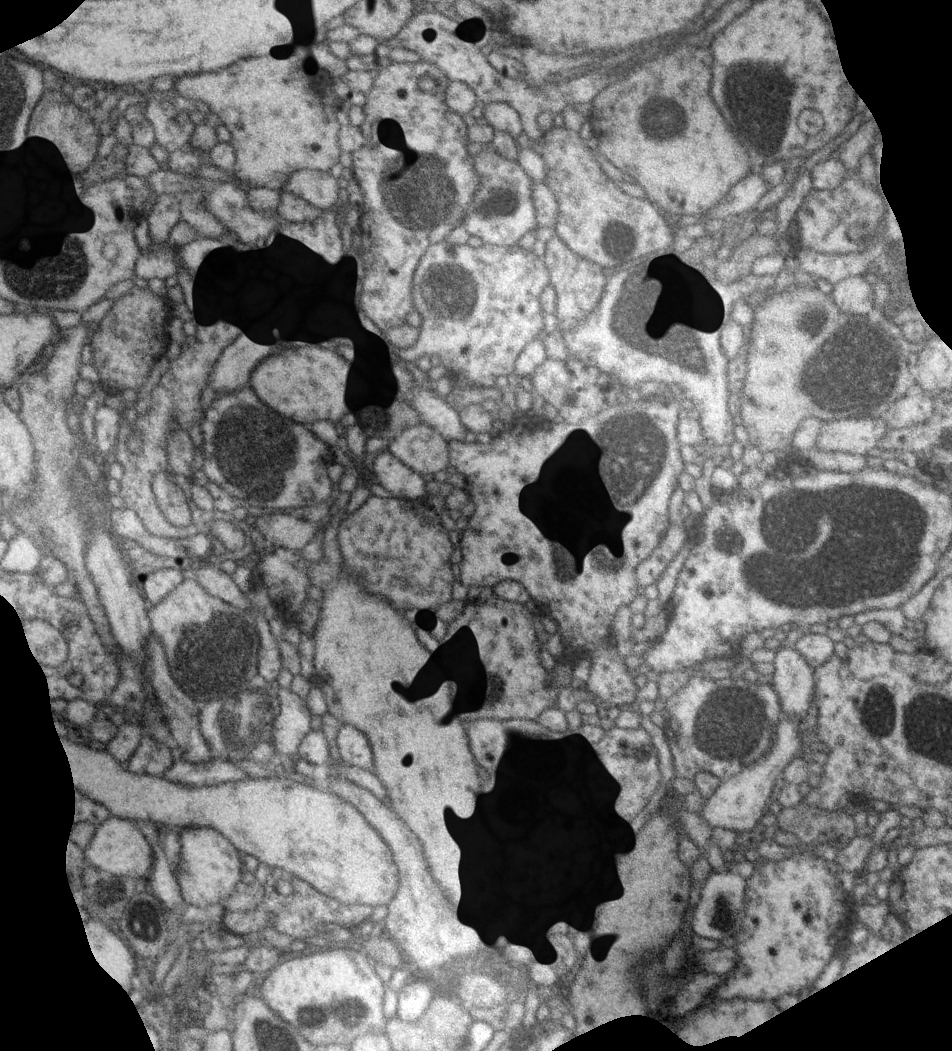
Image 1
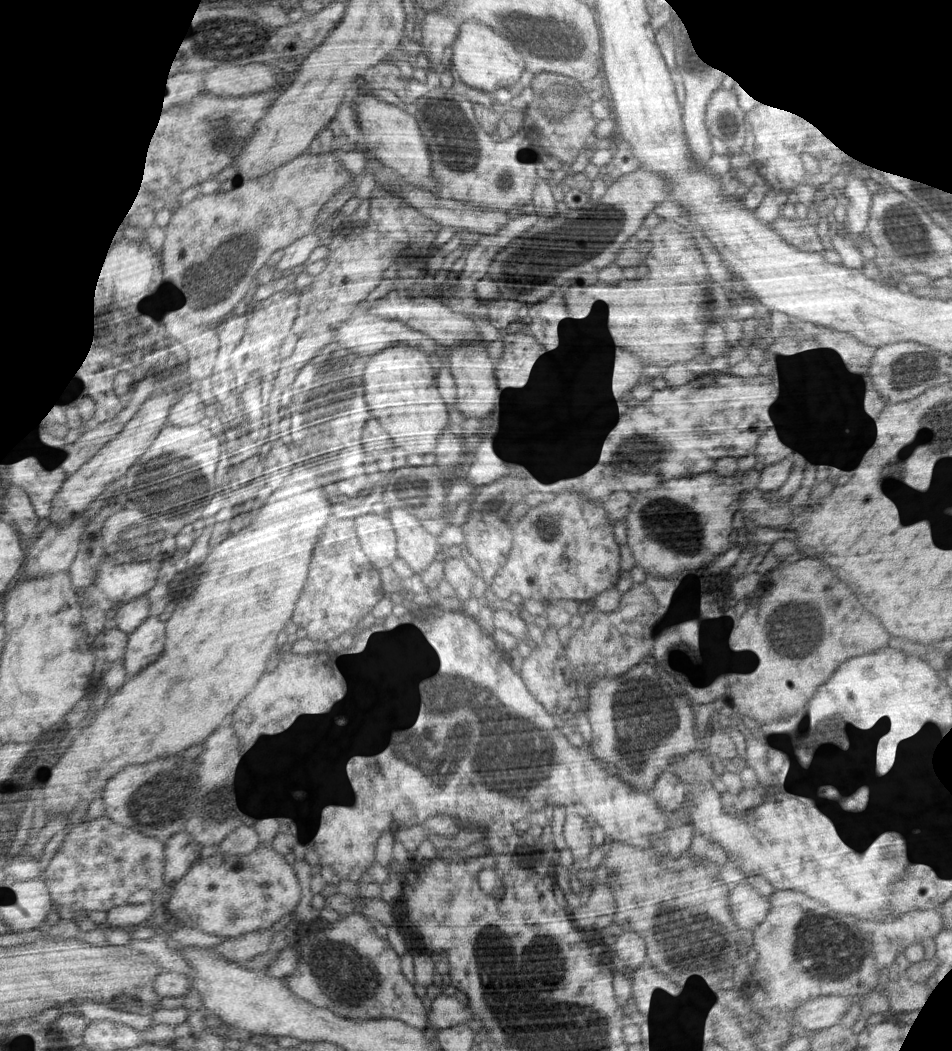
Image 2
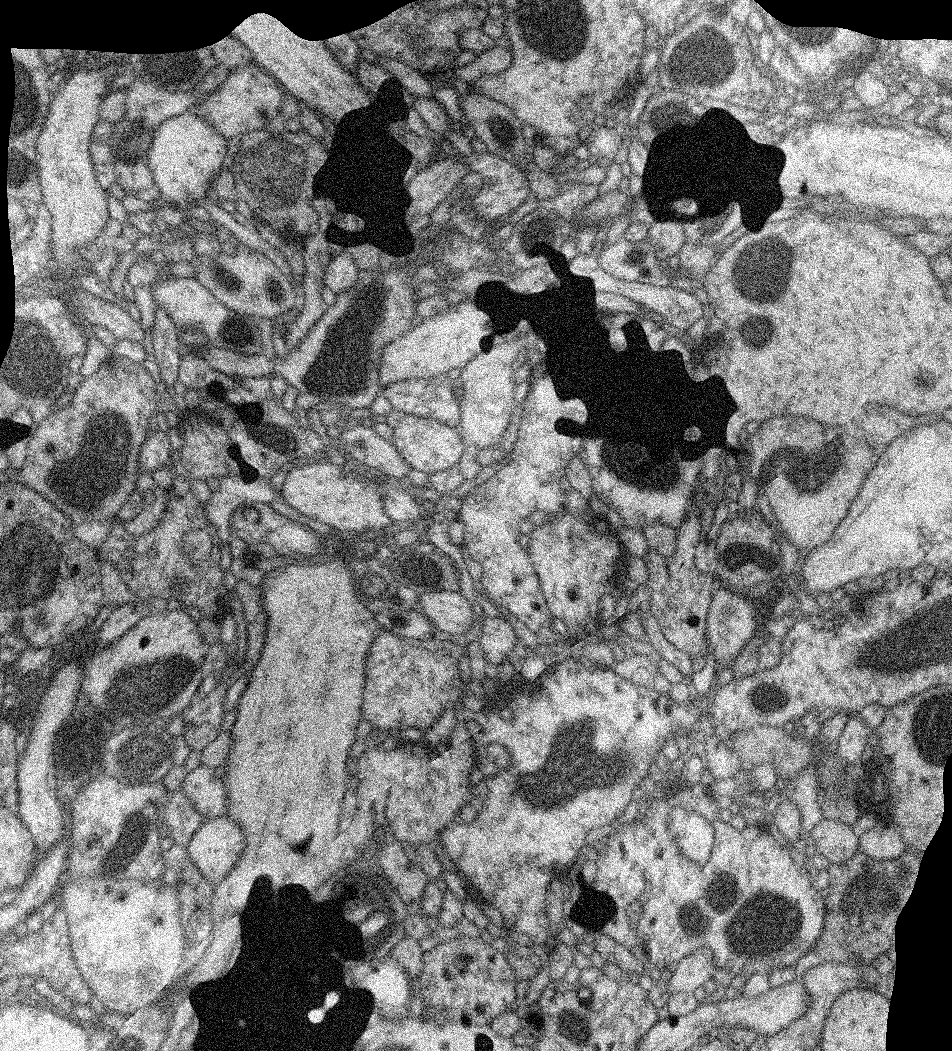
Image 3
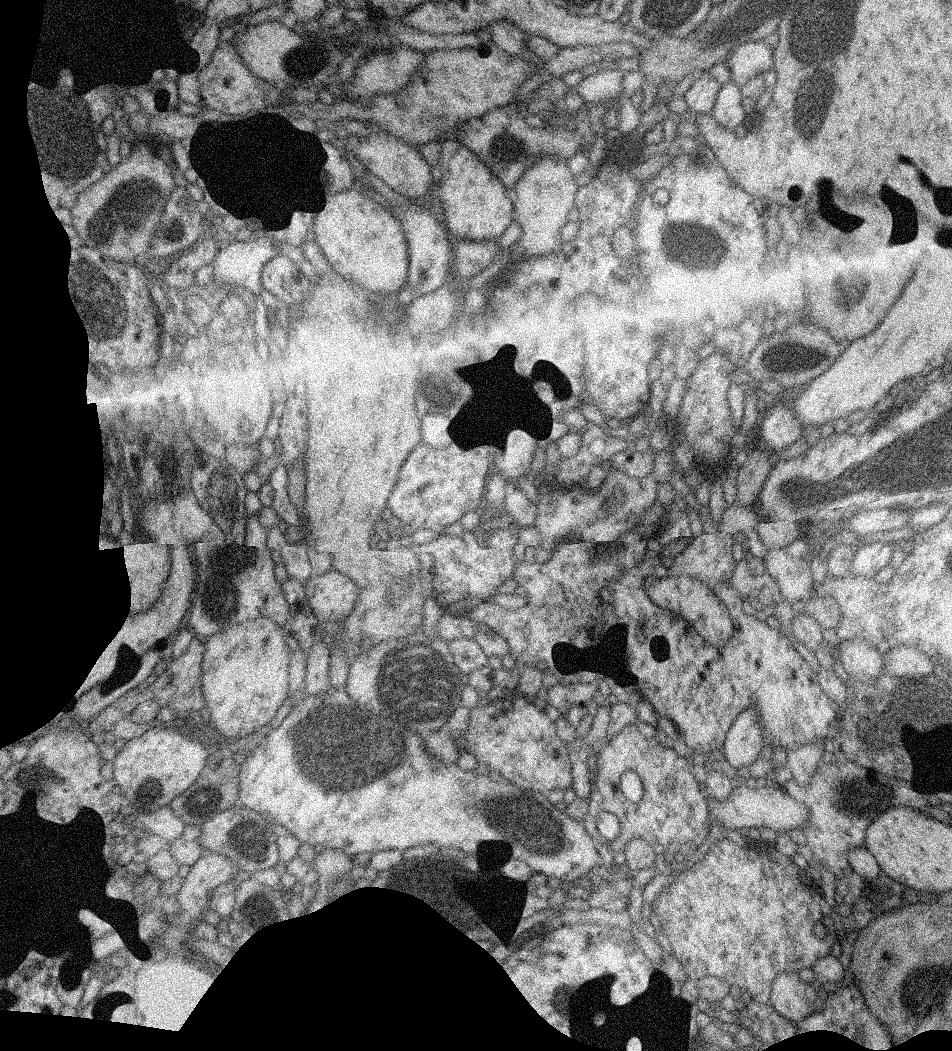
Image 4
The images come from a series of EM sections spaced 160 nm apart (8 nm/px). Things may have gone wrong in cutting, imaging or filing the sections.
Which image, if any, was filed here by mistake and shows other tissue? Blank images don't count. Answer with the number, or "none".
none

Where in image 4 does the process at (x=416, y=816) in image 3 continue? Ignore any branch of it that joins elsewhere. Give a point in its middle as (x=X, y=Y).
(x=468, y=571)

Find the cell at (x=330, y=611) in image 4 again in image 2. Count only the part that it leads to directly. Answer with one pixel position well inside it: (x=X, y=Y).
(x=146, y=646)

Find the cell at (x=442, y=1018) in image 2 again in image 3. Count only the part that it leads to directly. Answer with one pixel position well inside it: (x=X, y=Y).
(x=695, y=970)

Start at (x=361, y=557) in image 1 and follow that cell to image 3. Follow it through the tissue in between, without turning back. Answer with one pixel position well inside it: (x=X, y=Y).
(x=408, y=679)

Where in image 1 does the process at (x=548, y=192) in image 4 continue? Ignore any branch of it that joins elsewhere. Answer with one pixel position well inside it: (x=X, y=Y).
(x=321, y=188)

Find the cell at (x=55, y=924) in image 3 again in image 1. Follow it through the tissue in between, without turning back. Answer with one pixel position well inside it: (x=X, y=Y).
(x=297, y=914)

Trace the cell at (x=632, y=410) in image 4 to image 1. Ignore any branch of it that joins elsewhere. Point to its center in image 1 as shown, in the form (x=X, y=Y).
(x=479, y=308)

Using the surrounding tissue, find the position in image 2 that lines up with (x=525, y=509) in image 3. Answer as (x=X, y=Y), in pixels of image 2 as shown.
(x=550, y=497)

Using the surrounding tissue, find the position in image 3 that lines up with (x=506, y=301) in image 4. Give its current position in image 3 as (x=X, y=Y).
(x=472, y=522)

